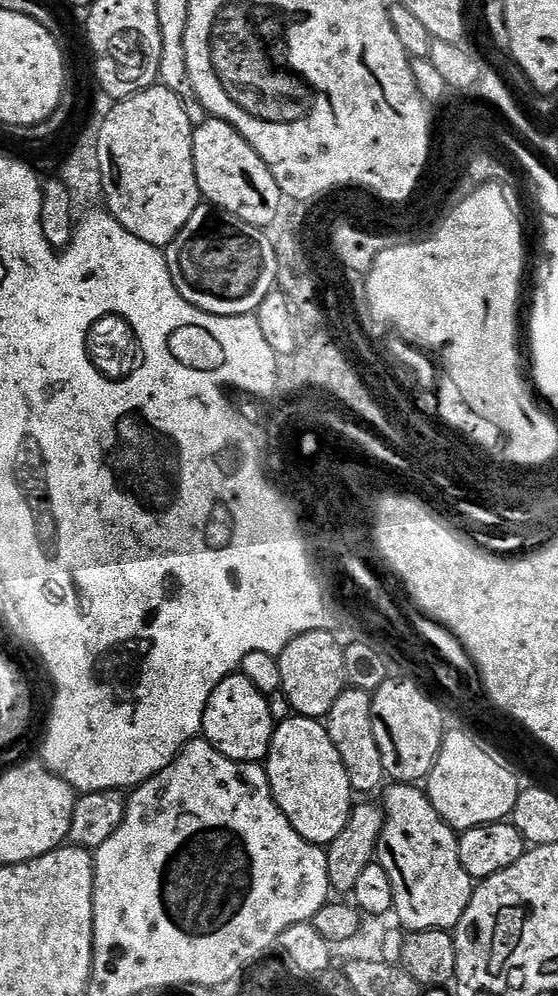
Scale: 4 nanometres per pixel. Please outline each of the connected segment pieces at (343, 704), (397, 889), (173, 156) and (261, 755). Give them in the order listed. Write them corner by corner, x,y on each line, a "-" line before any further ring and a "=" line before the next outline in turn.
351,686
345,687
344,693
328,711
326,727
342,758
342,766
346,766
353,793
372,792
380,783
385,783
382,750
378,750
378,738
374,738
372,725
372,693
=
393,783
384,796
384,825
375,859
390,874
394,886
394,916
409,933
452,930
466,914
474,881
462,866
457,833
434,810
427,791
416,784
=
153,86
135,92
132,96
119,101
114,110
110,110
110,118
102,122
102,130
98,134
98,166
102,166
102,200
107,211
134,238
142,238
142,242
150,242
157,246
167,246
180,233
182,226
190,222
190,214
202,202
198,178
194,170
194,142
192,134
194,125
186,114
184,104
169,88
=
233,674
227,676
210,694
210,702
206,702
206,714
204,715
204,726
202,729
203,739
208,740
220,751
220,754
231,760
246,760
249,762
260,762
268,755
268,747
272,741
272,729
274,719
272,720
272,708
269,697
262,695
258,686
250,682
242,674

